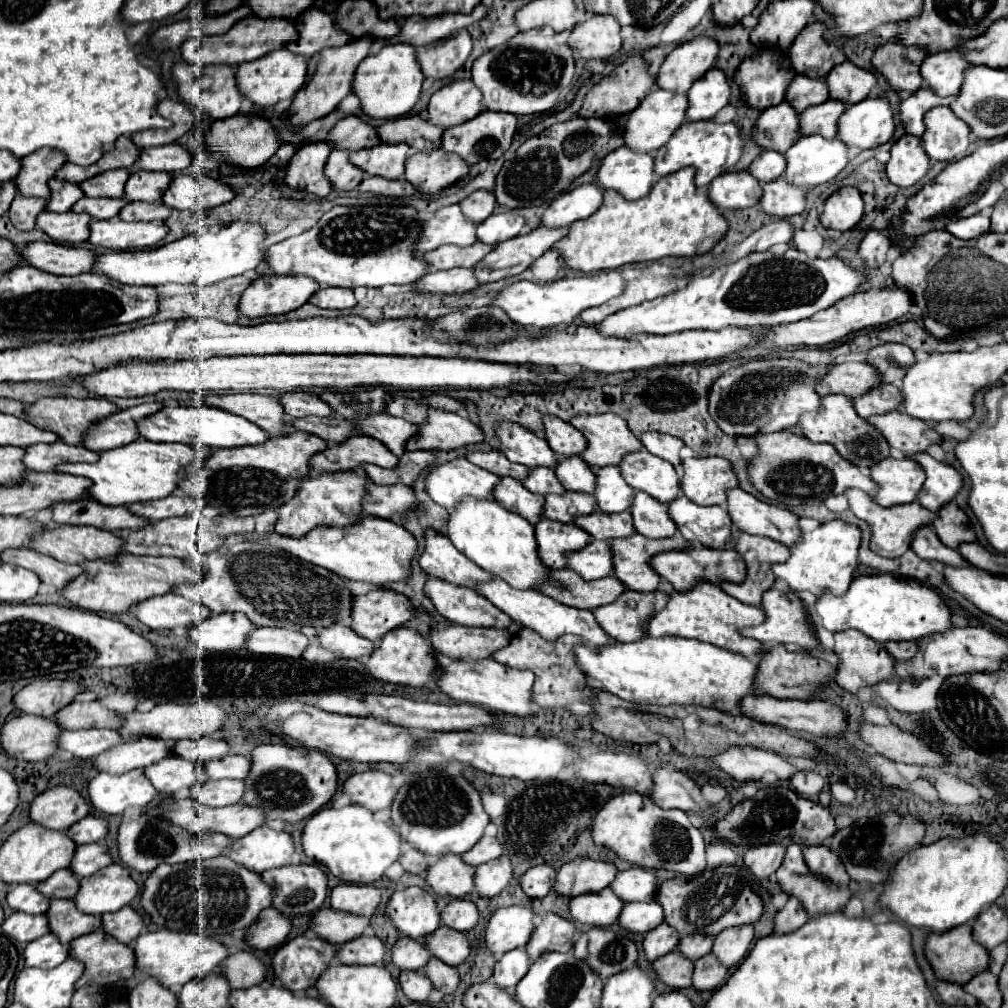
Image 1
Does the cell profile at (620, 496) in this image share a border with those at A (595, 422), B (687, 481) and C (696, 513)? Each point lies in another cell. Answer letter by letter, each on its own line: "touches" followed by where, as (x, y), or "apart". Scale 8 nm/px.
A: touches (606, 466)
B: apart
C: apart

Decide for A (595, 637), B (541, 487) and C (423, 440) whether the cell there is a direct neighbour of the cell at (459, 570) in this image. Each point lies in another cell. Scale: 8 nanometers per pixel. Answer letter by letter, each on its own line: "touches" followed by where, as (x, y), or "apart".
A: touches (483, 581)
B: apart
C: apart

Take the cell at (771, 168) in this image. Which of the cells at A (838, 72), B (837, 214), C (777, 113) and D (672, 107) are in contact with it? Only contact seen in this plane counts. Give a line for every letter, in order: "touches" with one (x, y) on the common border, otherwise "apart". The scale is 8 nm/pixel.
A: apart
B: apart
C: touches (775, 150)
D: apart

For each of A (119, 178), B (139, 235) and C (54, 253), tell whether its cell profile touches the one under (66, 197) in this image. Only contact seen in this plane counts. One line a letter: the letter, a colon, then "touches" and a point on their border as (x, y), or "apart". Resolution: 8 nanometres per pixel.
A: touches (81, 190)
B: apart
C: apart

